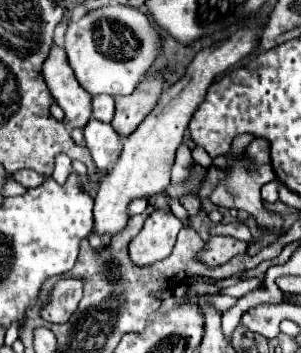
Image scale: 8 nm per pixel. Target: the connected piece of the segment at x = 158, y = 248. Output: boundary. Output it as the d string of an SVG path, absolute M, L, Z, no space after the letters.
M154 210L146 218L146 224L140 230L140 234L128 246L130 260L136 266L150 266L168 258L176 244L180 228L182 222L174 214Z

